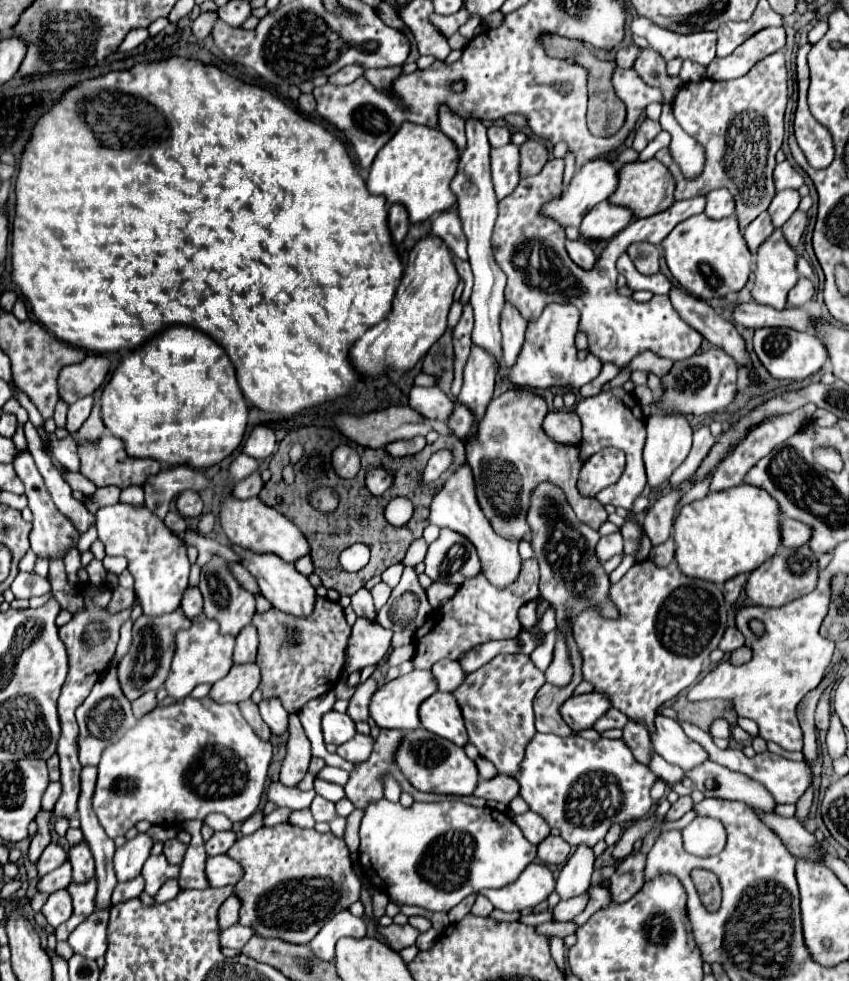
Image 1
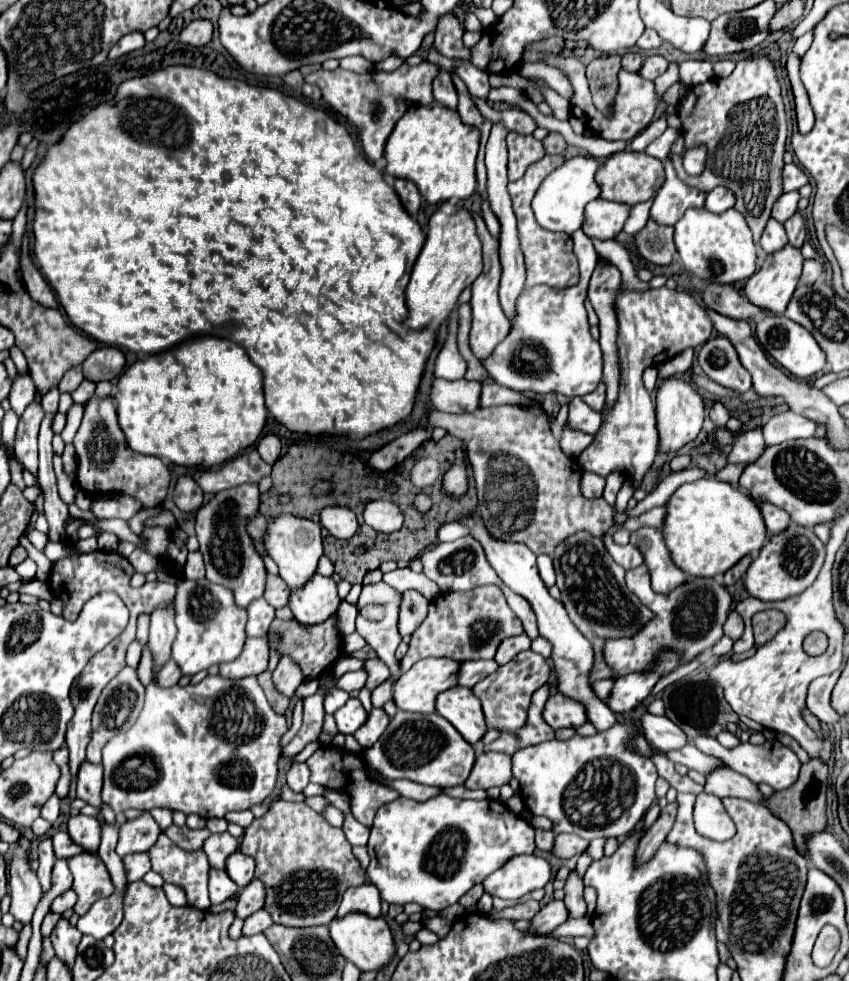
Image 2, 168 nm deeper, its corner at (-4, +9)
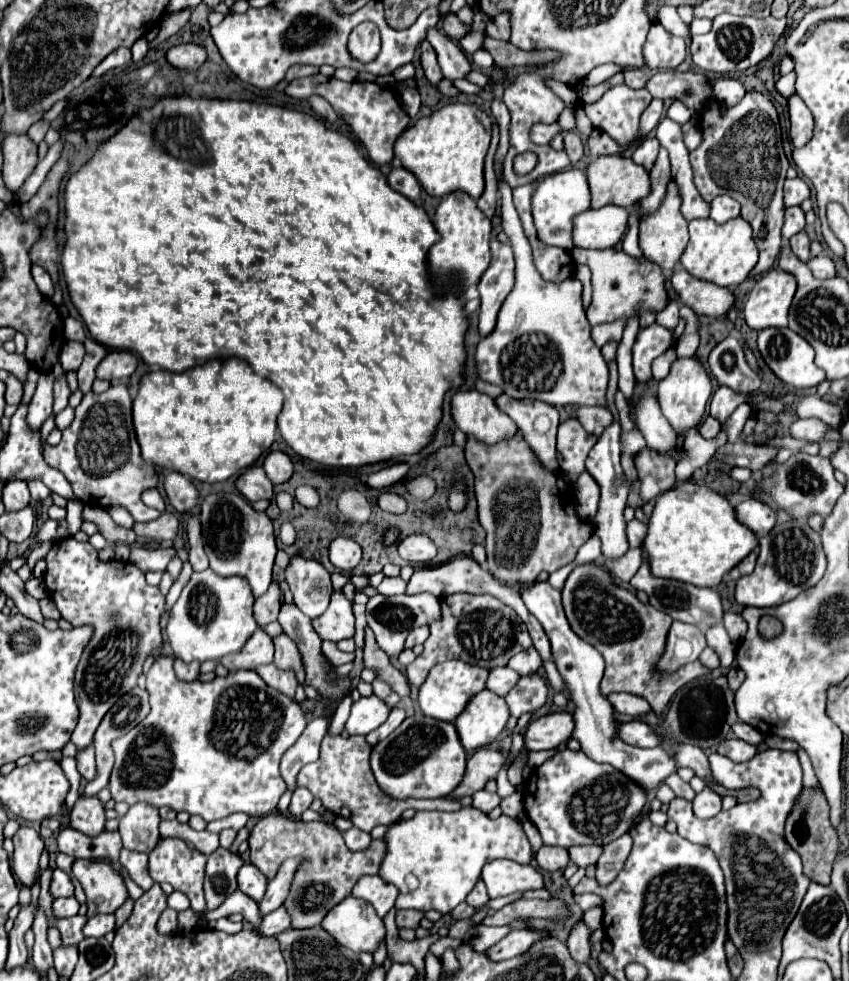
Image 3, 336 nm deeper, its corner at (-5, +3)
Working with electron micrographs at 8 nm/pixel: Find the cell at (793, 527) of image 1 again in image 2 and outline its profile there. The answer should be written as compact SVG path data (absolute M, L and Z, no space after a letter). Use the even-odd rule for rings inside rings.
M766 502L766 504L760 504L760 510L762 510L764 522L766 522L768 534L784 532L784 528L788 528L788 524L790 524L790 516L788 516L788 512L784 512L782 508L778 508L778 506Z

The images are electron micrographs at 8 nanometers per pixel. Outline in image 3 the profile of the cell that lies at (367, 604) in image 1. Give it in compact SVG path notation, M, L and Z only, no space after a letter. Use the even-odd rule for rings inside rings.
M377 594L373 598L369 598L367 602L367 624L371 626L371 630L375 632L377 644L389 654L389 656L399 656L405 644L405 638L409 634L409 630L417 626L429 626L433 622L437 622L437 618L441 618L441 598L433 596L433 594L399 594L399 596L383 596Z

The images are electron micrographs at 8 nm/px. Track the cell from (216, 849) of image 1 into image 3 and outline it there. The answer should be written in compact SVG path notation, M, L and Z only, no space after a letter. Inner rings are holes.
M217 848L207 856L205 874L205 900L207 908L215 910L225 898L237 890L237 872L243 866L241 854L231 854L225 848Z

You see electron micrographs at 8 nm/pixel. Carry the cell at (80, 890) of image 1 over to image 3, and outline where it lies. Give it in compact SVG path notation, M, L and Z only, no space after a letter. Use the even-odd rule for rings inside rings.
M75 860L73 874L81 882L87 896L87 918L97 914L113 914L129 898L123 878L107 864Z

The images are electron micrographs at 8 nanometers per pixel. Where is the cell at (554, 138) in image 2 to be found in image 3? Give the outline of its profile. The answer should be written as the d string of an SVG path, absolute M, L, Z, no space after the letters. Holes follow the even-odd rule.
M567 132L565 134L565 152L571 158L571 164L577 164L583 154L585 154L585 142L581 140L581 136L577 132Z

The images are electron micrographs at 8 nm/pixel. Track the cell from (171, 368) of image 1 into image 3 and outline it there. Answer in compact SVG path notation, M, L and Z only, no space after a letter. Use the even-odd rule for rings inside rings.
M211 360L205 366L195 366L181 374L153 370L143 376L139 394L133 400L133 424L143 460L213 484L237 476L271 448L275 442L277 414L281 412L281 406L281 390L277 390L277 386L273 386L267 378L257 376L243 360Z

